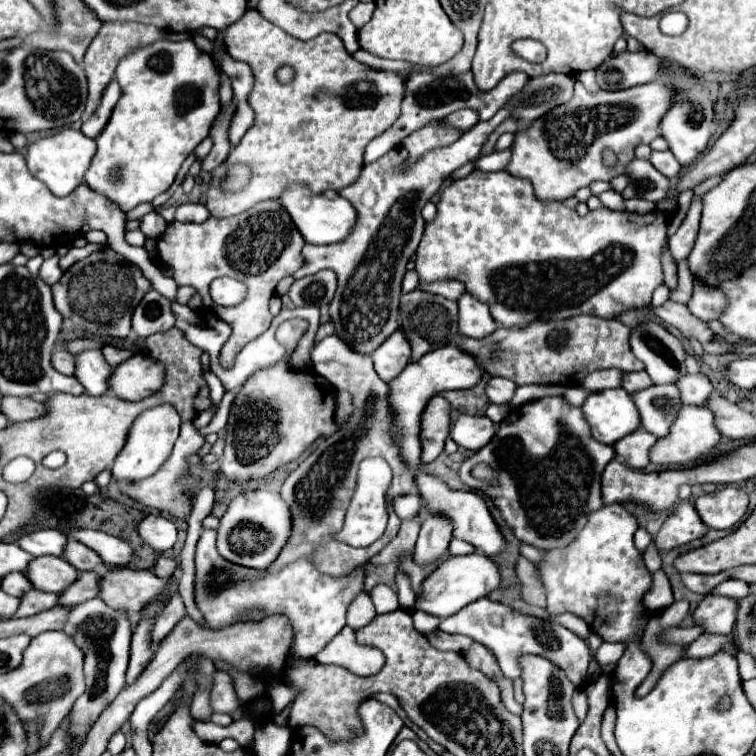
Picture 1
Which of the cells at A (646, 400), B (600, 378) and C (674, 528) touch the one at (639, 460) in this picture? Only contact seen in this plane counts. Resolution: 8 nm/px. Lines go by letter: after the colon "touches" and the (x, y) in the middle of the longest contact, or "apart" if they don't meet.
A: touches (649, 432)
B: apart
C: apart

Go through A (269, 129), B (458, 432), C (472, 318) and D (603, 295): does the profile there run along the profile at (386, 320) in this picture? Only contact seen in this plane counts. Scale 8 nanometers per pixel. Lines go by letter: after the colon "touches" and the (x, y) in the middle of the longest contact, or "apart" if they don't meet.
A: touches (354, 181)
B: apart
C: apart
D: touches (420, 239)

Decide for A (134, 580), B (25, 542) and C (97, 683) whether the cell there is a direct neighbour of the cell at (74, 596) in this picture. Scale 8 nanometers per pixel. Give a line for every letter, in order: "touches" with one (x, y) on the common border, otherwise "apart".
A: touches (99, 584)
B: apart
C: touches (84, 601)

